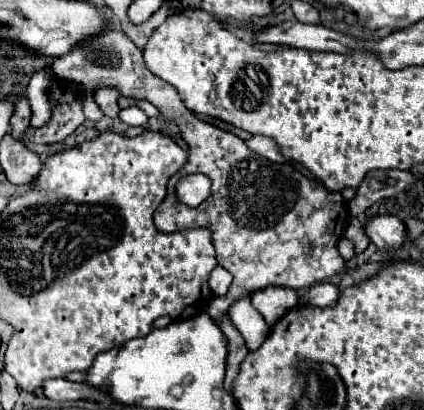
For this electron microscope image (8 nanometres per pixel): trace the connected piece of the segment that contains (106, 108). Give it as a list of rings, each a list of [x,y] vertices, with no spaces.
[[[99,88],[99,90],[95,90],[93,98],[95,98],[95,102],[99,104],[99,108],[105,116],[115,118],[117,112],[119,112],[119,106],[117,106],[119,96],[121,96],[121,92],[115,90],[115,88]]]

